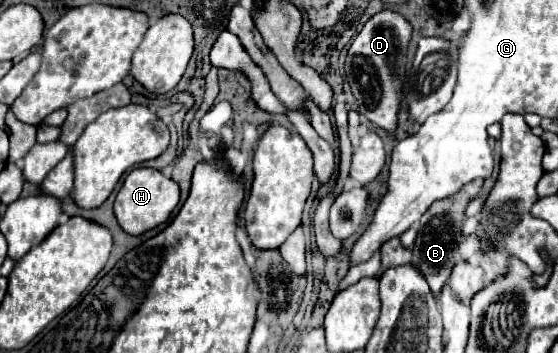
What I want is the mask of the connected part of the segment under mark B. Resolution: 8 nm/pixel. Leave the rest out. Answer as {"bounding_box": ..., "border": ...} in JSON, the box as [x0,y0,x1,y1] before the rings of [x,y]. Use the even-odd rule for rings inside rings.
{"bounding_box":[411,181,483,299],"border":[[[471,181],[469,185],[465,185],[465,189],[461,189],[461,193],[457,193],[457,197],[449,197],[445,201],[435,201],[419,221],[419,233],[417,233],[415,245],[411,249],[411,255],[413,255],[411,265],[417,267],[421,271],[421,275],[427,279],[429,289],[433,291],[435,299],[439,297],[443,285],[449,281],[451,269],[459,261],[457,243],[461,239],[461,225],[465,219],[465,207],[479,193],[481,185],[483,185],[483,181]]]}

